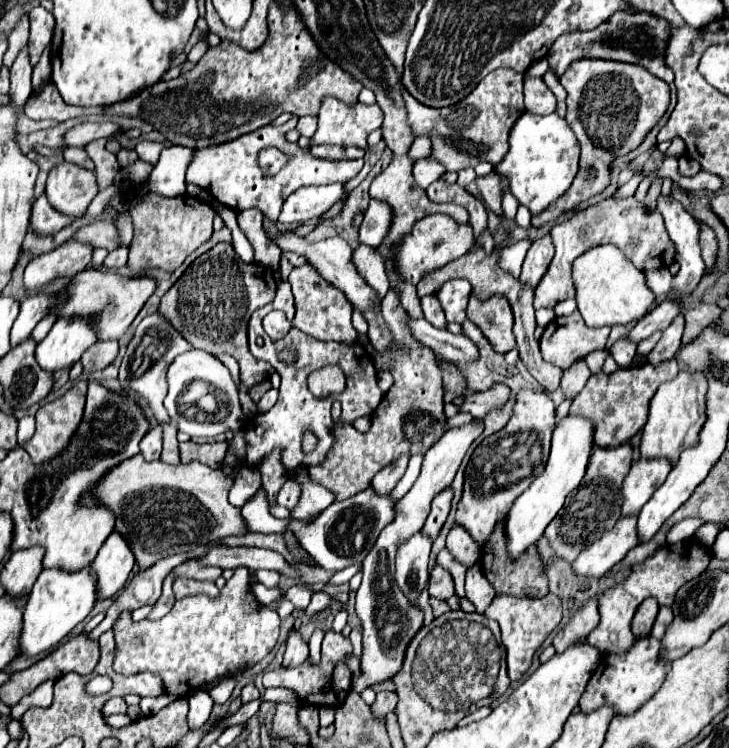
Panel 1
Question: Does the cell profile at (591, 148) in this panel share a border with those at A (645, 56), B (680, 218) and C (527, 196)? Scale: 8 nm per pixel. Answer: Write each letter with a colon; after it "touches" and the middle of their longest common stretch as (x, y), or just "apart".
A: touches (621, 62)
B: apart
C: touches (577, 171)

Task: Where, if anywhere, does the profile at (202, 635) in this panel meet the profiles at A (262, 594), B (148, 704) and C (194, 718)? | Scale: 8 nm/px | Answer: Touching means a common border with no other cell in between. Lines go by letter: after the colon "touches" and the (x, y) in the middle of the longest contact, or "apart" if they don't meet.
A: touches (257, 600)
B: touches (172, 694)
C: touches (194, 692)

